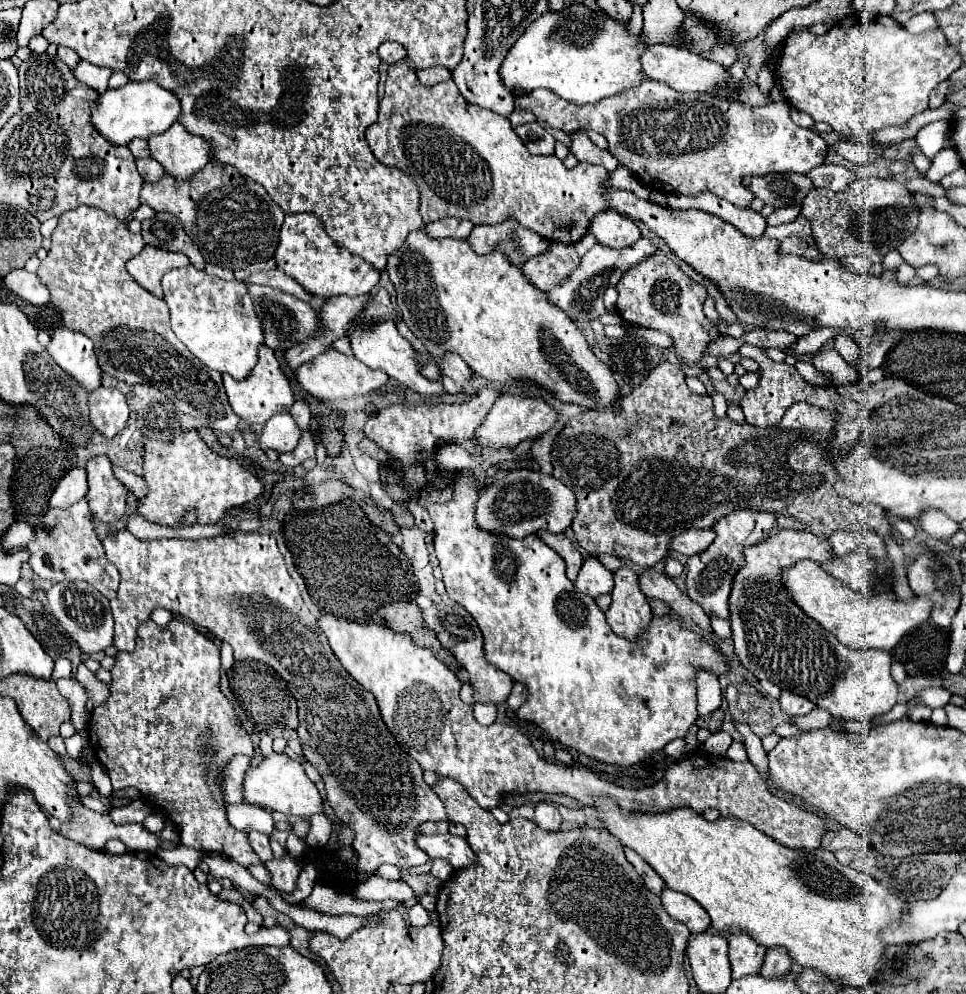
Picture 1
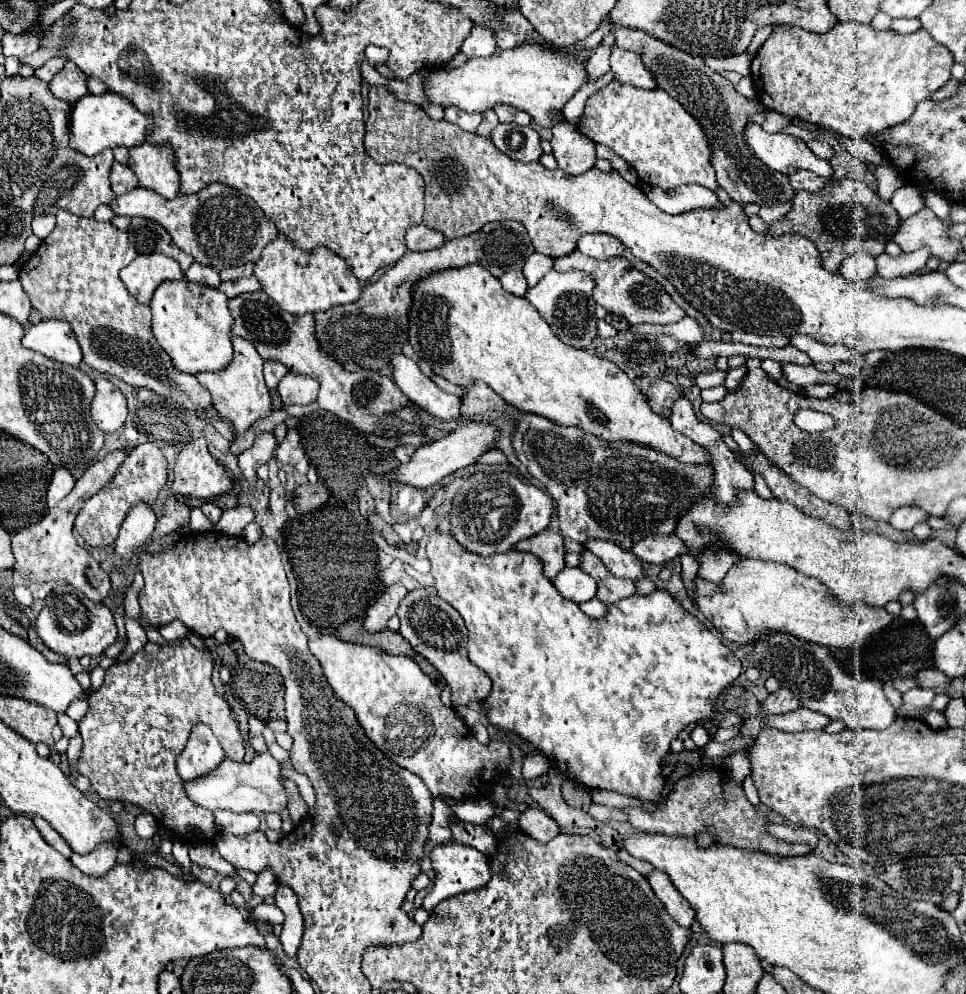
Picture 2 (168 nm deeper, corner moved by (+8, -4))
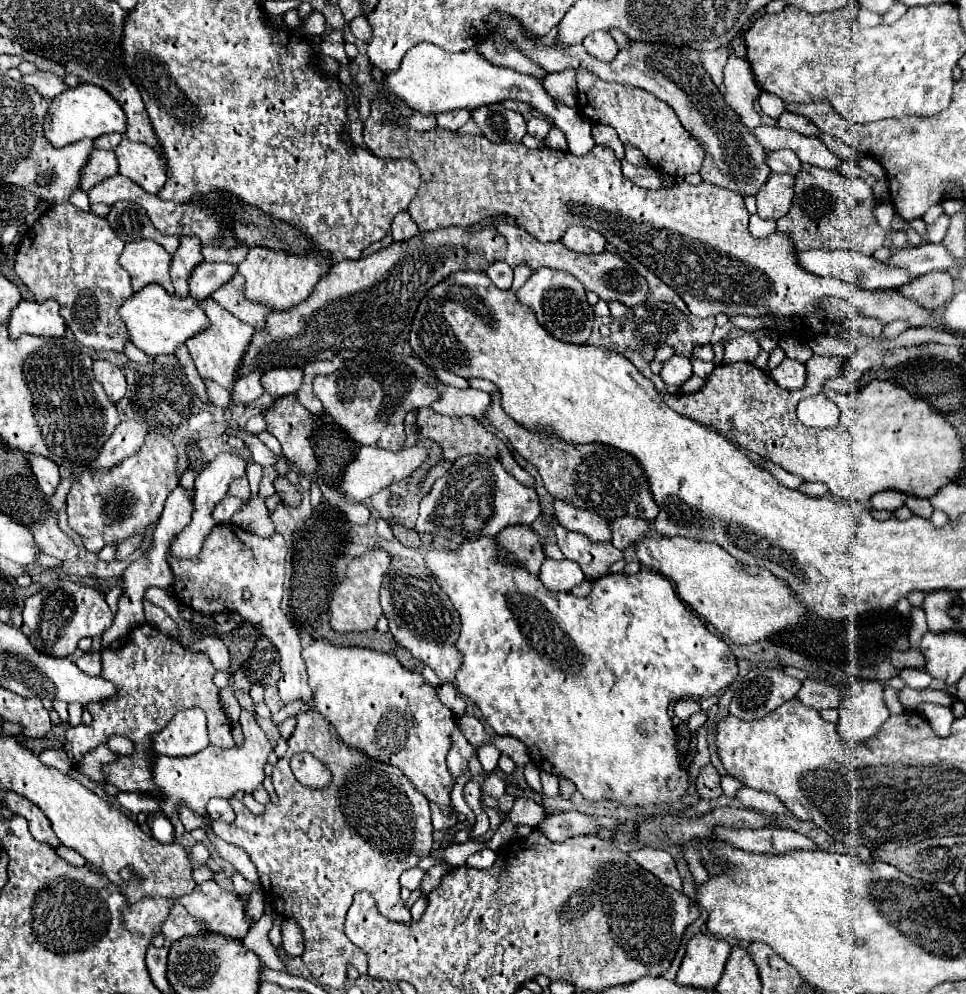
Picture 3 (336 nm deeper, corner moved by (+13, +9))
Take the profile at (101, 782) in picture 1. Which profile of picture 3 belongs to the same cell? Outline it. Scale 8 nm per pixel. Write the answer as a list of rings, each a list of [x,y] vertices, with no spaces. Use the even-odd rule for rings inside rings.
[[[48,749],[48,751],[42,751],[38,755],[38,759],[46,765],[46,767],[54,767],[62,773],[70,773],[72,771],[72,761],[70,757],[64,753],[64,749]]]

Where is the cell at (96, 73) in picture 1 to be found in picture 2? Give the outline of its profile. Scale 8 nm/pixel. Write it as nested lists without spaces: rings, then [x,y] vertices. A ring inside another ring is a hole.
[[[67,62],[63,66],[63,70],[51,80],[51,90],[57,98],[75,104],[77,100],[81,100],[83,96],[89,94],[87,76],[81,70],[77,70],[77,66],[73,66],[73,62]]]

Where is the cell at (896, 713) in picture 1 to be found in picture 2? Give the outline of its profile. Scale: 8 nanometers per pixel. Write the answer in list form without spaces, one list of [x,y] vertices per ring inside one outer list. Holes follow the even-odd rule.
[[[913,688],[913,690],[907,690],[903,694],[903,704],[899,708],[899,716],[911,716],[911,712],[917,712],[917,710],[923,710],[927,706],[931,706],[935,694],[933,690],[925,690],[925,688]]]

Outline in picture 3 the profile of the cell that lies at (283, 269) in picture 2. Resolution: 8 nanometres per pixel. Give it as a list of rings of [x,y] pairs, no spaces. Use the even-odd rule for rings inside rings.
[[[252,247],[246,259],[238,265],[238,273],[244,277],[244,297],[252,303],[270,307],[272,311],[286,311],[298,305],[308,297],[308,293],[312,291],[312,285],[316,285],[316,281],[320,281],[320,277],[328,273],[330,265],[324,261],[324,255],[328,253],[320,253],[320,255],[310,253],[310,255],[298,257],[290,253],[268,251],[264,247]]]

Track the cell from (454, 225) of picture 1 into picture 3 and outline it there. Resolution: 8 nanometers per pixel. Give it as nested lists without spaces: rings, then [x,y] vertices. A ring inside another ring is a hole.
[[[402,211],[400,215],[394,217],[392,225],[390,225],[390,233],[394,237],[394,241],[404,241],[404,239],[410,239],[418,233],[418,225],[412,221],[410,213],[408,211]]]

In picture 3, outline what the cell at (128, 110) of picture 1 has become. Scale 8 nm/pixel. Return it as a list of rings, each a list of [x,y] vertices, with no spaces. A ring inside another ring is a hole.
[[[80,83],[74,89],[68,89],[60,93],[60,97],[54,97],[48,107],[48,127],[44,129],[44,137],[50,145],[66,147],[70,143],[82,141],[82,139],[96,139],[104,133],[124,133],[126,131],[126,115],[120,109],[120,105],[104,93],[104,89]]]

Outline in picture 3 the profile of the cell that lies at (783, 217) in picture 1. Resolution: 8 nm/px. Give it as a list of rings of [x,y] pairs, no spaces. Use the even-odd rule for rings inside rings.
[[[772,173],[768,177],[766,185],[756,195],[758,215],[762,219],[778,221],[788,213],[790,201],[792,201],[792,183],[794,183],[794,177],[788,173]]]

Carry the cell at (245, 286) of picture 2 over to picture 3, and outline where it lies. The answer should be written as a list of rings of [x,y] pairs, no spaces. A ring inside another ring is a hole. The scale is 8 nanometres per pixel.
[[[208,261],[198,263],[190,275],[190,281],[188,281],[190,295],[196,299],[208,297],[220,285],[224,285],[224,281],[228,281],[228,277],[232,277],[232,273],[236,273],[236,265],[208,263]]]

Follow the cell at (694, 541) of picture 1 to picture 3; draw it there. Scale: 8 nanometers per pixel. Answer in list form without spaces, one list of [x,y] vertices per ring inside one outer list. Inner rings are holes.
[[[616,517],[610,521],[610,531],[612,531],[612,545],[616,545],[616,549],[626,549],[630,545],[634,545],[640,537],[648,535],[648,527],[650,523],[638,517]]]

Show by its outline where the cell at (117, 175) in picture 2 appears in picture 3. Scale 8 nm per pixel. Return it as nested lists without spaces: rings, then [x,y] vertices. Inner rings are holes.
[[[94,149],[86,161],[86,165],[82,167],[82,177],[80,177],[80,189],[88,191],[92,189],[92,185],[100,183],[106,177],[116,175],[116,155],[112,151],[100,151]]]

